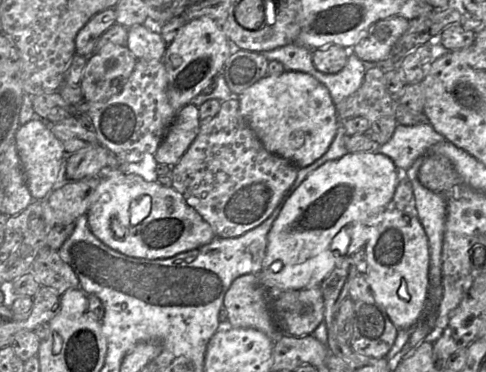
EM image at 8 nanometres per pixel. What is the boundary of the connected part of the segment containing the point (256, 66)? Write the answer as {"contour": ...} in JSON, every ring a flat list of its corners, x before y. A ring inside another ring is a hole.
{"contour":[[232,46,232,54,226,60,222,74,233,95,239,96,254,83,266,77,268,63,266,57,259,52]]}

